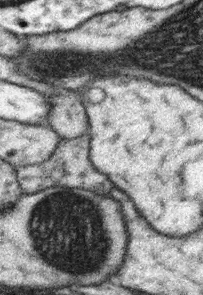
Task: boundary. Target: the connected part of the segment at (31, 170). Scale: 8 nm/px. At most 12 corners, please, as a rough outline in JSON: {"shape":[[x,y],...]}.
{"shape":[[90,132],[62,138],[50,161],[19,166],[24,191],[68,186],[111,196]]}

